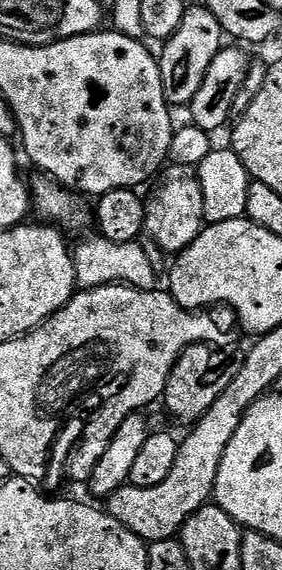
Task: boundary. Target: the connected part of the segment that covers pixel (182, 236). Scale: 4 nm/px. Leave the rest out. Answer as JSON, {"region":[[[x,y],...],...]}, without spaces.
{"region":[[[170,164],[164,168],[164,171],[156,178],[150,195],[146,196],[146,225],[144,230],[146,234],[151,235],[154,241],[171,255],[178,254],[188,247],[194,241],[205,226],[204,217],[204,198],[201,192],[201,185],[198,179],[196,168],[191,166],[177,166]]]}

